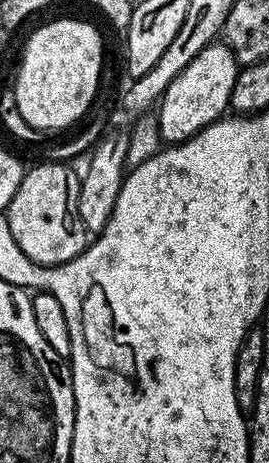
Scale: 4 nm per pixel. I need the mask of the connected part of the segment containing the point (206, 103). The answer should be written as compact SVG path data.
M208 43L203 53L199 53L199 57L195 57L195 61L191 61L191 65L187 65L187 69L183 69L183 73L179 73L161 95L155 114L162 140L169 145L186 143L195 133L222 118L230 110L229 98L231 89L235 89L238 70L237 58L228 43Z

